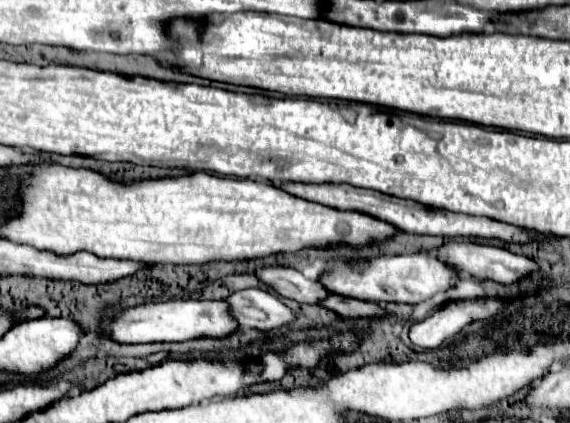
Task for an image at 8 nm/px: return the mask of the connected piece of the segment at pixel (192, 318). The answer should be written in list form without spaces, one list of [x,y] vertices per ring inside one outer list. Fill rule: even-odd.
[[[169,300],[169,302],[151,302],[151,304],[143,304],[143,306],[135,306],[129,310],[123,310],[121,316],[113,322],[111,326],[111,340],[115,342],[127,342],[127,344],[135,344],[135,342],[187,342],[187,340],[195,340],[195,338],[227,338],[231,334],[235,334],[239,330],[237,320],[229,314],[229,304],[225,300]]]

